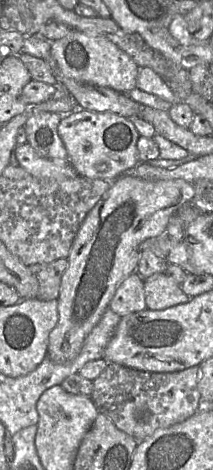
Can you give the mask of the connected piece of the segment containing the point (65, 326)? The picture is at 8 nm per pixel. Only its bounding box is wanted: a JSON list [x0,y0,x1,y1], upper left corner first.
[47,175,194,364]

